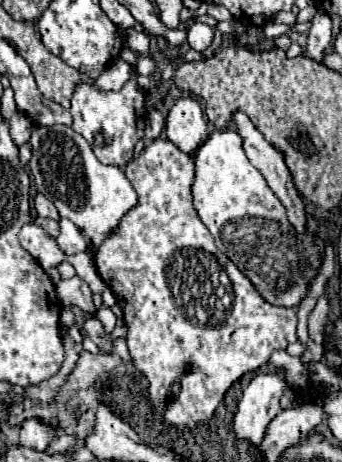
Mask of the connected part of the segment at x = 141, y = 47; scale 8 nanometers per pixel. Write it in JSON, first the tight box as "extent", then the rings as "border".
{"extent":[126,29,148,55],"border":[[[128,29],[126,31],[126,47],[130,47],[138,55],[148,53],[148,35],[142,29]]]}

